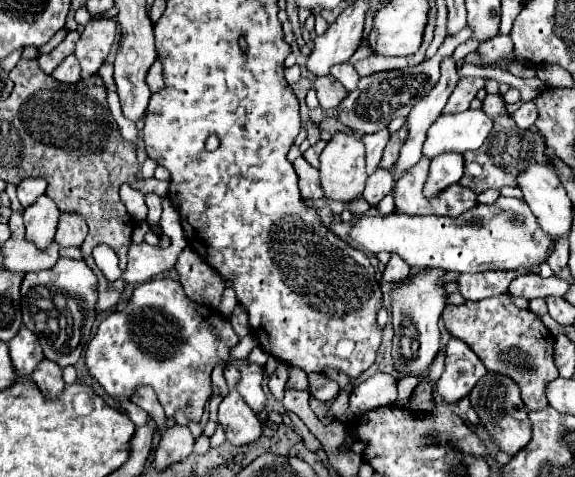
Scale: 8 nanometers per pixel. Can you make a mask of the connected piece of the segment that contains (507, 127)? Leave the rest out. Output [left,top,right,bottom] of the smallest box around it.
[459,115,549,193]

